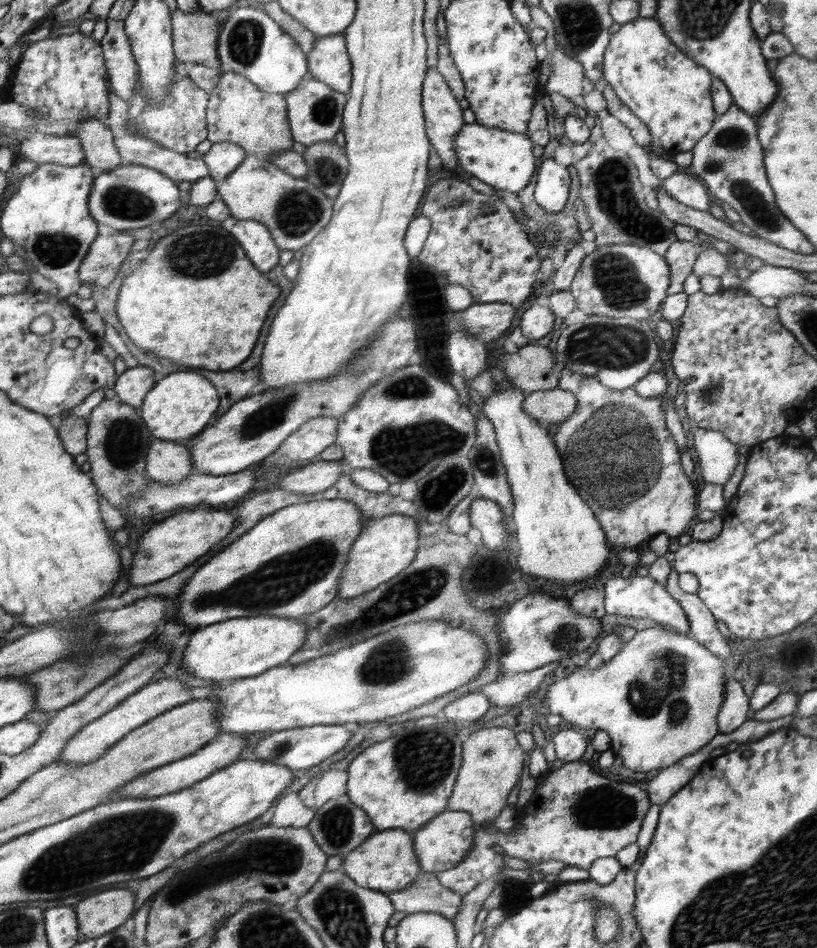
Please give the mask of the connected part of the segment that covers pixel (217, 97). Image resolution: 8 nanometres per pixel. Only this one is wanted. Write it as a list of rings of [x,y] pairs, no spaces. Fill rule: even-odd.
[[[228,71],[221,75],[210,96],[208,117],[211,143],[233,142],[242,145],[247,154],[255,154],[270,162],[279,152],[292,149],[294,140],[285,95],[264,92],[248,77]]]

